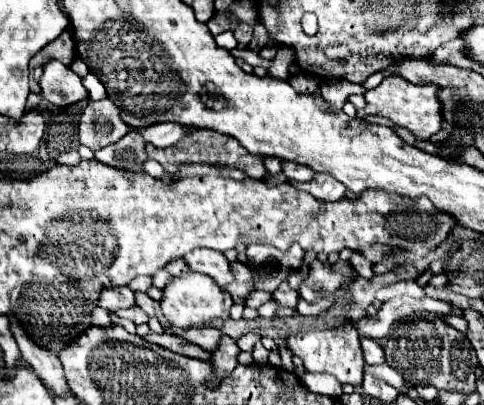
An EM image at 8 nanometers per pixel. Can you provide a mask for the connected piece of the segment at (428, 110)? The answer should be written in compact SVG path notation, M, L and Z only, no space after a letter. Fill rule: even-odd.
M396 79L396 81L382 81L378 87L368 89L366 91L366 105L357 111L357 117L361 119L364 115L382 115L392 119L398 127L406 127L408 131L412 131L414 135L418 135L418 139L428 141L434 133L438 133L442 129L442 121L440 121L440 99L436 97L438 85L412 85L404 79Z

